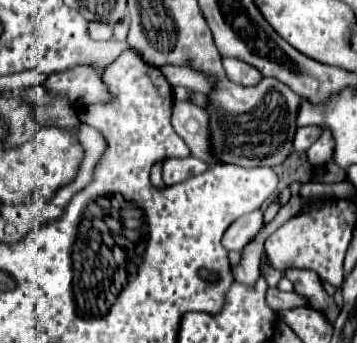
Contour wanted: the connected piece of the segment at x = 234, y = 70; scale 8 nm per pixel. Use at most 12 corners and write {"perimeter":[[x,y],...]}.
{"perimeter":[[223,59],[227,79],[237,85],[257,85],[259,71],[237,59]]}

